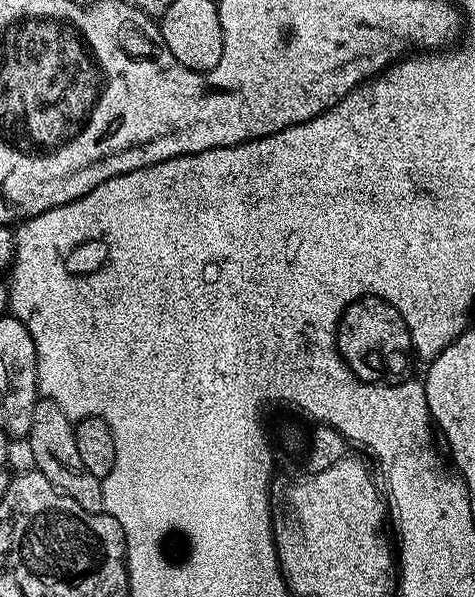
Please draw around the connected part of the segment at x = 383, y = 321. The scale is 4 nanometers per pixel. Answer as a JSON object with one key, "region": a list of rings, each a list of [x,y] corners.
{"region":[[[364,296],[345,308],[339,318],[336,343],[339,355],[361,380],[390,382],[405,377],[410,368],[412,349],[408,326],[397,310],[379,296]]]}

